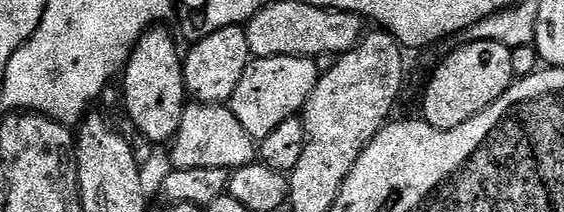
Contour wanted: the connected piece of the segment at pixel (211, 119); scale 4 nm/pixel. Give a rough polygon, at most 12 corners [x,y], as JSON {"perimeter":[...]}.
{"perimeter":[[191,102],[170,141],[177,168],[234,170],[257,144],[227,104]]}

